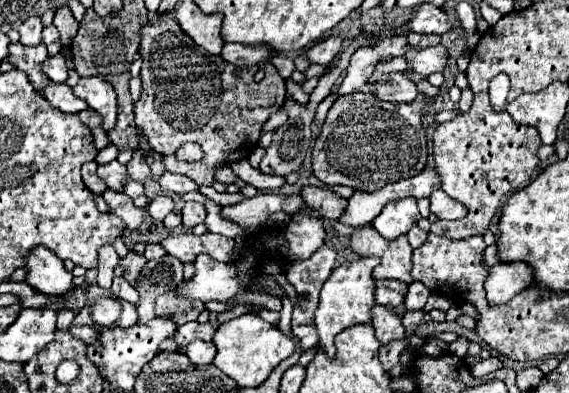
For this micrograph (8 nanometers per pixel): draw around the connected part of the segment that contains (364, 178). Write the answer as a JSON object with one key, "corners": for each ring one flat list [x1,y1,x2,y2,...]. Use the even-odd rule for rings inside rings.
{"corners":[[353,92,337,98,313,146,313,174,323,184,343,184,361,192,373,192,389,182,417,176,427,162,421,110,429,102,431,98,423,94,409,104,383,102,371,92]]}

